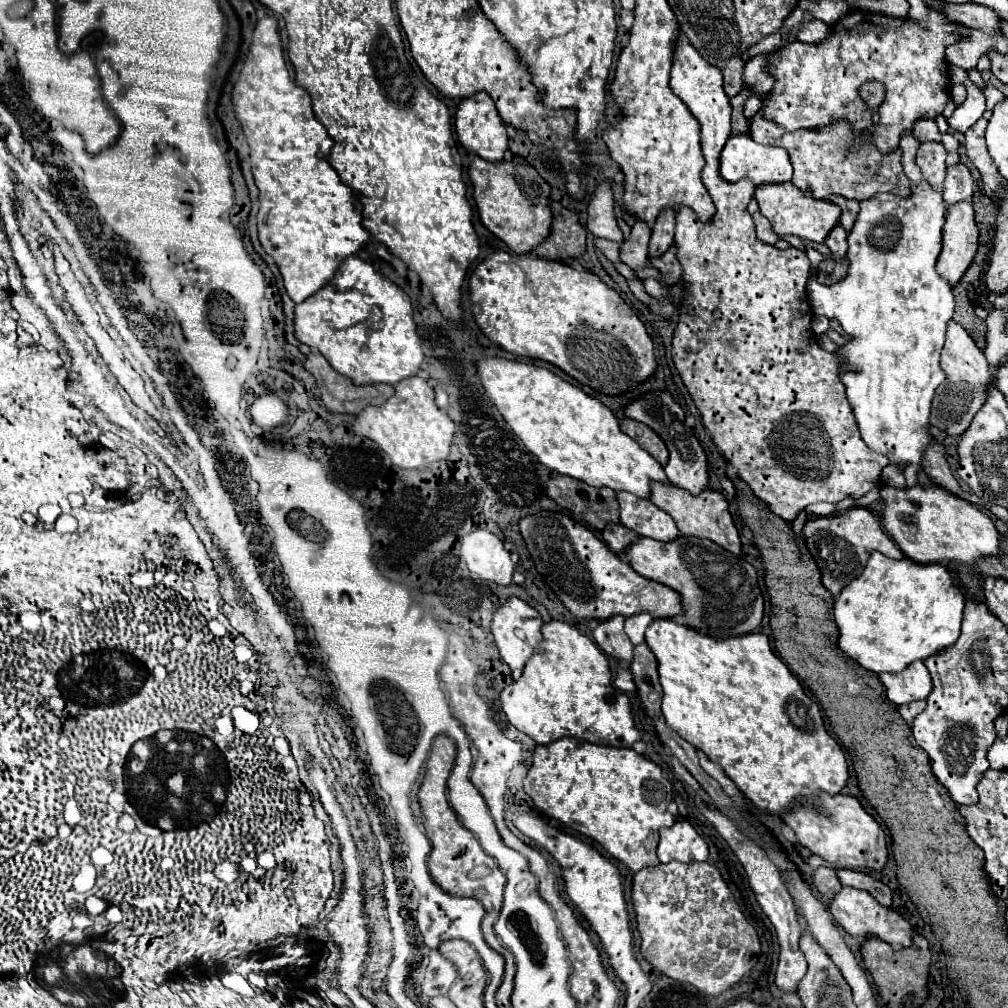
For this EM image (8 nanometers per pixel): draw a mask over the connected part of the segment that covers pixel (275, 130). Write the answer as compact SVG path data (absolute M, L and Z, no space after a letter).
M263 17L253 31L253 43L245 57L245 67L241 69L241 77L233 89L233 103L237 119L241 121L243 133L251 147L253 177L255 185L259 187L259 241L279 265L289 297L295 303L301 303L335 277L341 261L355 255L369 241L369 231L365 231L365 227L361 225L361 203L357 203L353 191L349 191L349 187L341 183L341 177L329 163L333 139L329 139L325 127L315 119L309 93L297 87L297 83L289 77L283 57L279 23L275 17Z

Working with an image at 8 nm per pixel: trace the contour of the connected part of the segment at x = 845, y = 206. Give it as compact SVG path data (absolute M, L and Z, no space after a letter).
M839 195L829 197L829 201L837 203L841 207L841 225L845 227L845 231L849 233L853 229L853 223L857 219L857 211L859 211L859 201L857 199L845 199Z

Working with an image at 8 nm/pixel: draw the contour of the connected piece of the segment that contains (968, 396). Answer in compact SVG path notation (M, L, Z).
M953 319L947 323L947 341L941 351L941 369L947 373L947 381L939 387L929 421L939 431L945 431L947 435L957 437L969 427L971 419L985 403L985 385L989 383L991 375L989 375L987 359L983 351L975 345L975 341L969 337L965 327L955 323Z

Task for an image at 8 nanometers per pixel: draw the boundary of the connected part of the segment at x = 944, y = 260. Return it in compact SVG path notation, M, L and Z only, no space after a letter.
M963 201L947 207L943 225L943 249L937 259L937 273L949 281L949 285L957 285L973 263L979 247L977 239L979 229L973 219L971 203Z

